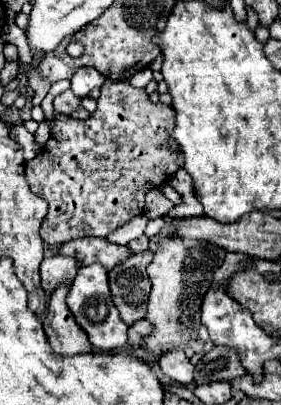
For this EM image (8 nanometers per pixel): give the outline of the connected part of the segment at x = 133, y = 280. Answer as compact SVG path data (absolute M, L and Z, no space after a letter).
M142 251L118 263L108 271L108 285L112 301L120 311L120 319L132 325L146 315L146 301L150 295L150 279L146 267L152 263L152 251Z

